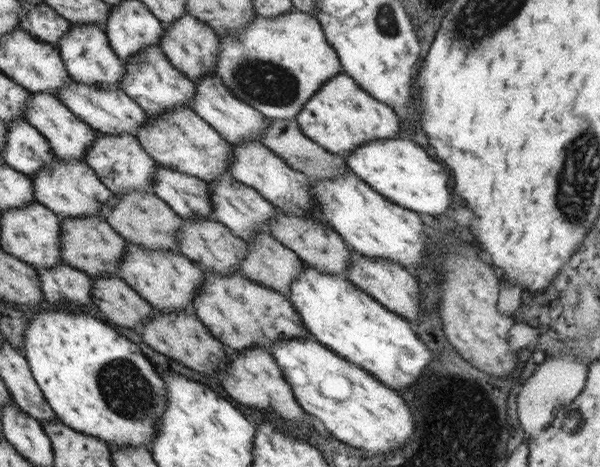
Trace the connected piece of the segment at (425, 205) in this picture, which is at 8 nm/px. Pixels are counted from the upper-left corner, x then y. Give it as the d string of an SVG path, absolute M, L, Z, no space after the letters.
M387 138L371 140L351 152L345 160L350 170L374 190L385 195L387 199L406 207L408 210L438 216L444 214L452 202L450 192L450 174L438 162L434 162L420 144L410 140Z

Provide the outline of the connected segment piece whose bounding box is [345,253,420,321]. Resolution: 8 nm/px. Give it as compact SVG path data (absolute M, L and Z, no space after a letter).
M360 254L351 255L351 266L346 270L347 280L366 294L372 295L382 306L409 320L418 320L420 314L420 288L408 274L408 269L386 258L368 258Z

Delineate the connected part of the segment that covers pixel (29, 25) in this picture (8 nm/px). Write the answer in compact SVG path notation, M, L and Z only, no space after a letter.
M46 2L42 4L26 4L23 12L21 28L29 30L36 38L41 38L44 42L61 44L65 36L73 29L71 20L64 18Z

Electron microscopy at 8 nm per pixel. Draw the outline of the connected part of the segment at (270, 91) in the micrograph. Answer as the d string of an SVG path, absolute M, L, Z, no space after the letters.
M294 7L280 16L257 16L245 30L222 36L223 50L216 74L229 86L238 98L258 107L267 118L295 120L302 107L336 75L344 72L339 54L326 38L319 20Z

